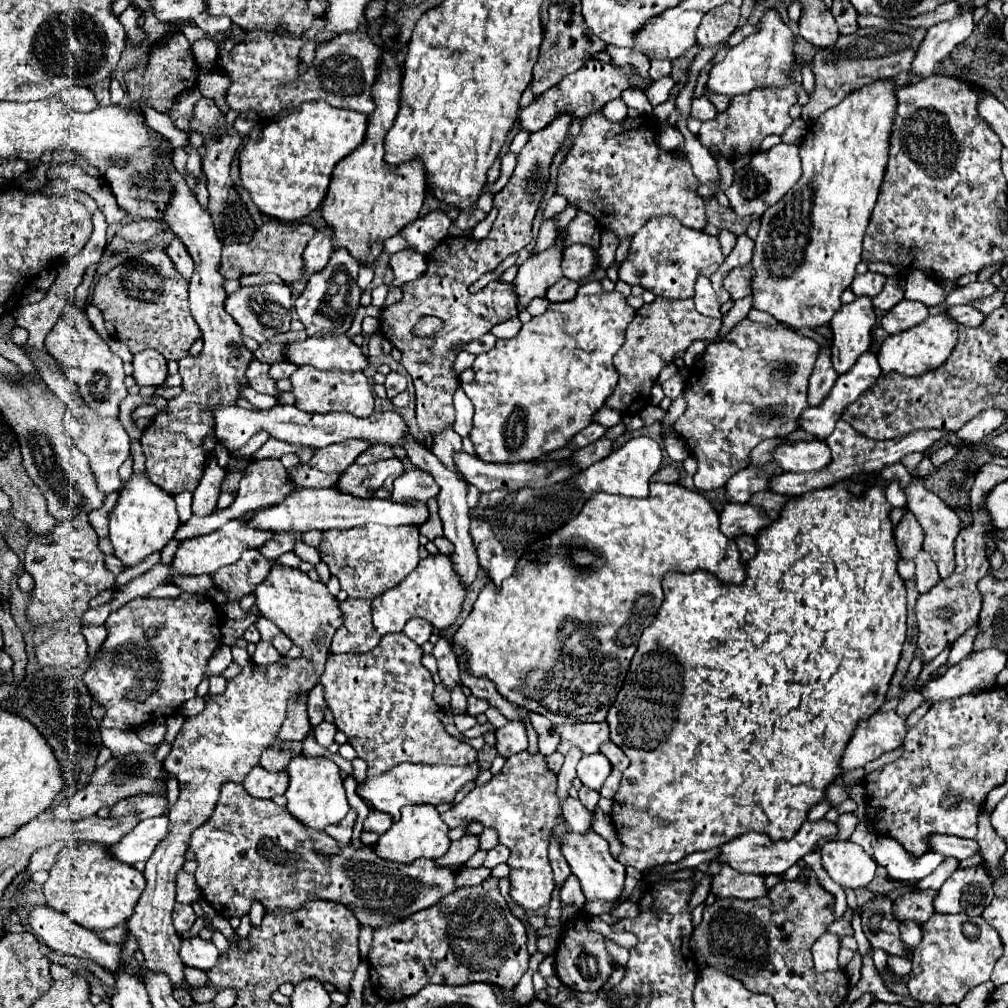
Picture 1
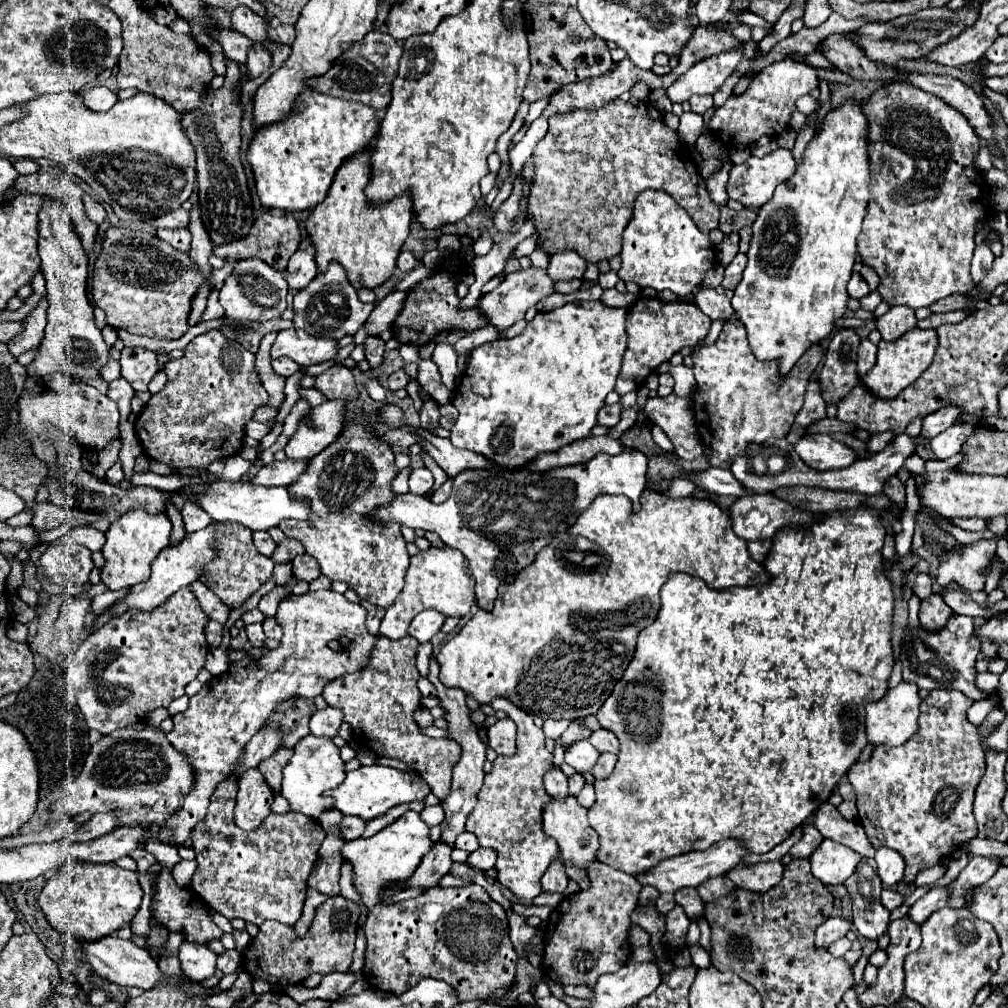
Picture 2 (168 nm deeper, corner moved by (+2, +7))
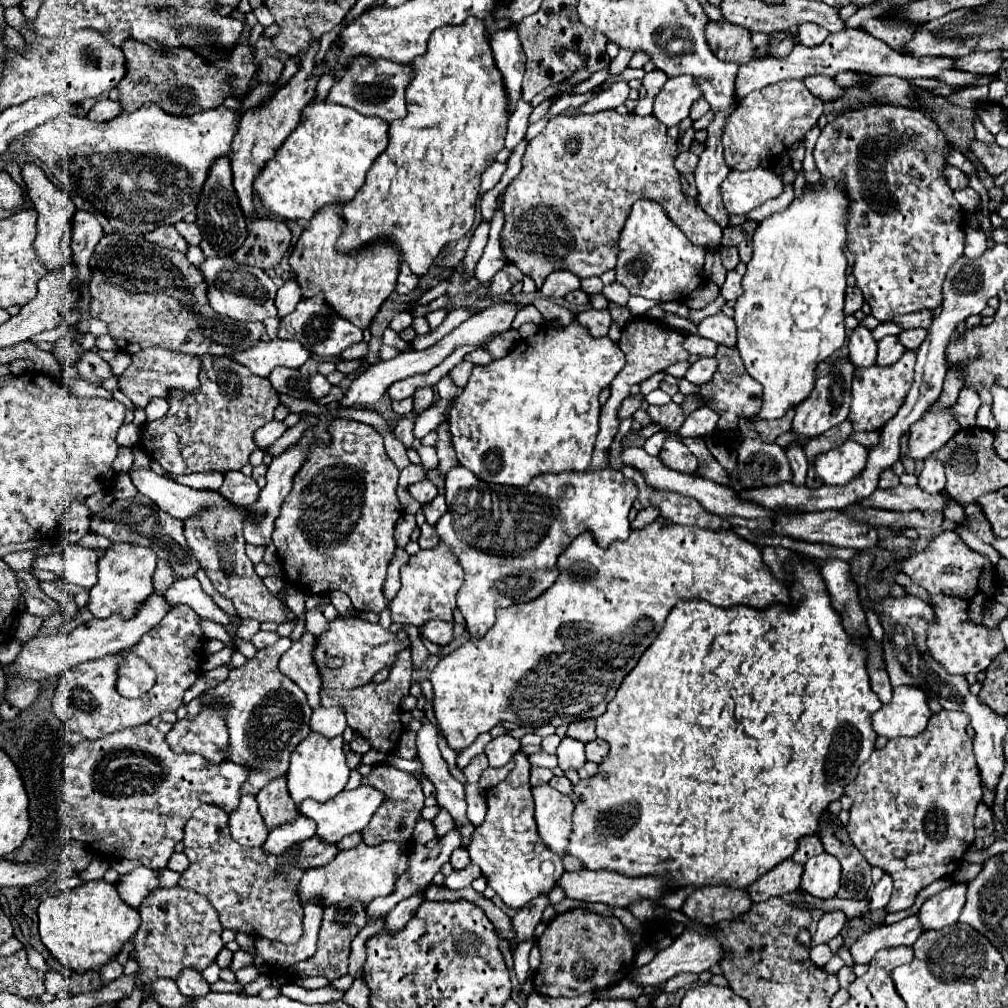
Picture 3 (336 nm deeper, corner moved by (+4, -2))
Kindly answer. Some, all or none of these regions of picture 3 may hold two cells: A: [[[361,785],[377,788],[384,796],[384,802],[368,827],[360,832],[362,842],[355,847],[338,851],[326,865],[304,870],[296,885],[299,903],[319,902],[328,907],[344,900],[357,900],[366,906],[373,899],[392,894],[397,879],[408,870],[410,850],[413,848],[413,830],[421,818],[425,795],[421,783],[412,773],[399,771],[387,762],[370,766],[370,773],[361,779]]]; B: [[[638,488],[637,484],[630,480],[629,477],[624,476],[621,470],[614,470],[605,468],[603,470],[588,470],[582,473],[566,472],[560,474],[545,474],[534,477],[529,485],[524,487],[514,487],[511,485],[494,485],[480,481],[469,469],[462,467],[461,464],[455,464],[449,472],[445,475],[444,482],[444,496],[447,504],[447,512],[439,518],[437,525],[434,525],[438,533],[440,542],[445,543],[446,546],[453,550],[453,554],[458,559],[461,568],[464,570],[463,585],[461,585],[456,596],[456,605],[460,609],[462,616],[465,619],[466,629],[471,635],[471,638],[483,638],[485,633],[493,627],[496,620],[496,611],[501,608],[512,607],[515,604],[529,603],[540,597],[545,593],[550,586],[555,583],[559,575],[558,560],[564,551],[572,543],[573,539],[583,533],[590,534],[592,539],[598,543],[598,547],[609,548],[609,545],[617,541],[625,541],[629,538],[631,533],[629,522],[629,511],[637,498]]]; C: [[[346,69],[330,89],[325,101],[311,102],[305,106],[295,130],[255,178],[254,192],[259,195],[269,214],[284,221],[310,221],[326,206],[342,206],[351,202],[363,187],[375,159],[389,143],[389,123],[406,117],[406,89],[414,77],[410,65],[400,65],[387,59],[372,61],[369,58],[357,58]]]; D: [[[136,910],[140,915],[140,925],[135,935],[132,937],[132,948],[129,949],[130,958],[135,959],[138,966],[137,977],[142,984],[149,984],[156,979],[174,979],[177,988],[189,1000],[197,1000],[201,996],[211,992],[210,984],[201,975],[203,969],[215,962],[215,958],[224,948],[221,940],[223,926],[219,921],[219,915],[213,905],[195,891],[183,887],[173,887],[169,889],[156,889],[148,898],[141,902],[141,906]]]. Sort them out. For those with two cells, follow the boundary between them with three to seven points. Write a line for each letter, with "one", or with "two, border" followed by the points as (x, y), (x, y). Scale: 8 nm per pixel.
A: two, border (361, 842), (375, 845), (381, 842), (394, 841), (409, 850)
B: one
C: two, border (326, 100), (349, 106), (362, 114), (380, 117), (388, 124)
D: two, border (200, 972), (192, 967), (188, 967), (177, 976), (176, 980)

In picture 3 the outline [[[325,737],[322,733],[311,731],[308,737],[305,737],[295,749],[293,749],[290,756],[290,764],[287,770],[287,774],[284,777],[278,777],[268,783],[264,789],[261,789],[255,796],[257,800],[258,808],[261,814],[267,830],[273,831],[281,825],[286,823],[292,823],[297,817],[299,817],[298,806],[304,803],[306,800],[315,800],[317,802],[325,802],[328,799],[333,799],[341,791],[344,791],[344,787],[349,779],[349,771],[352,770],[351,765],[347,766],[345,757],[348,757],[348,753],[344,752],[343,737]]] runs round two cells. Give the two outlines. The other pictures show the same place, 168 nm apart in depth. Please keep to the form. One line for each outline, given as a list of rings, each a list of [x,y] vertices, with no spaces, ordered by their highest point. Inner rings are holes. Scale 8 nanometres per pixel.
[[[311,731],[308,737],[305,737],[290,756],[290,764],[286,774],[287,789],[295,806],[301,806],[306,800],[315,800],[325,802],[333,799],[341,791],[349,779],[351,765],[347,766],[345,757],[348,753],[344,752],[343,737],[325,737],[322,733]]]
[[[286,776],[271,780],[268,786],[257,793],[255,799],[269,831],[292,823],[299,817],[298,806],[295,806],[287,789]]]

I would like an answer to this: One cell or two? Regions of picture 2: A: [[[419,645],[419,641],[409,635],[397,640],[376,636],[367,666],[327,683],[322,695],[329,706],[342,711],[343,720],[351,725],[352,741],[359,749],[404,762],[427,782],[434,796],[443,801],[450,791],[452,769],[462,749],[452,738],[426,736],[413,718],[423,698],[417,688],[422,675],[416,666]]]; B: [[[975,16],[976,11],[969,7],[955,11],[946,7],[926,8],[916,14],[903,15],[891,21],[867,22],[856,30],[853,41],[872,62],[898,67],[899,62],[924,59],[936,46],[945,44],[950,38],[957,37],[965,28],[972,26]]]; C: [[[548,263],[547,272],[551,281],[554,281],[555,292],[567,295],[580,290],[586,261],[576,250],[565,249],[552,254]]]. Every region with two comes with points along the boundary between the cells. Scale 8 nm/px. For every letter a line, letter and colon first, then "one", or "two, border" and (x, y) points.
A: one
B: one
C: two, border (581, 279), (573, 278), (554, 281)

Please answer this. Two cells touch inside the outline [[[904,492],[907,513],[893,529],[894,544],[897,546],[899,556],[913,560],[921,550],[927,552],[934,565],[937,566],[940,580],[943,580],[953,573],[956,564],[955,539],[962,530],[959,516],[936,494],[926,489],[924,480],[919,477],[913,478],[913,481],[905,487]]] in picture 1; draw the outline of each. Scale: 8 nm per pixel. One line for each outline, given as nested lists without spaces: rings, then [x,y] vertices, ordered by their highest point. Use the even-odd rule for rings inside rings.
[[[919,477],[913,478],[913,481],[905,487],[906,509],[911,511],[917,522],[920,523],[922,532],[924,532],[924,541],[922,550],[927,552],[930,559],[937,566],[940,580],[949,577],[954,571],[955,559],[955,539],[962,530],[961,521],[957,513],[949,508],[936,494],[924,487],[924,480]]]
[[[907,510],[898,525],[894,527],[893,533],[894,544],[903,559],[913,560],[921,552],[924,532],[911,511]]]

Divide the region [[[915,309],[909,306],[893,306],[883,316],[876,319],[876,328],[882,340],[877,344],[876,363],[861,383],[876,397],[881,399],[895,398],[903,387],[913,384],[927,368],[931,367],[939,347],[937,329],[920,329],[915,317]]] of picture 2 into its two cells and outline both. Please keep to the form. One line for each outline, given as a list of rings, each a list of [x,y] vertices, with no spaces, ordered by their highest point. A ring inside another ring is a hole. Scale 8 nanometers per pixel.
[[[893,306],[883,316],[876,319],[876,328],[881,333],[883,341],[895,341],[917,326],[915,309],[909,306]]]
[[[917,325],[906,334],[896,338],[895,341],[883,341],[882,339],[877,346],[875,366],[865,374],[861,383],[876,397],[895,398],[903,387],[913,384],[927,368],[931,367],[939,347],[939,335],[937,335],[937,329],[920,329]]]

